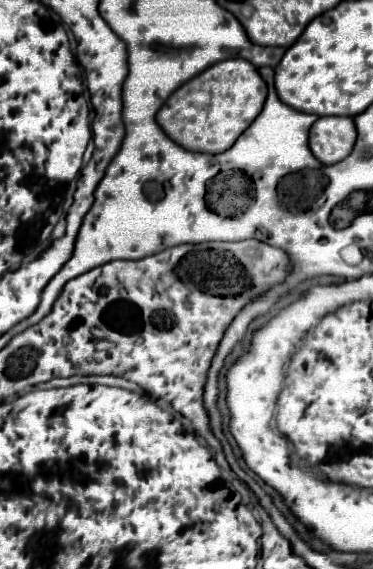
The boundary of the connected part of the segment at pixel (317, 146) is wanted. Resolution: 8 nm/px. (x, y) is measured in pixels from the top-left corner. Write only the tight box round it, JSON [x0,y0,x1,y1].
[310,117,356,165]

